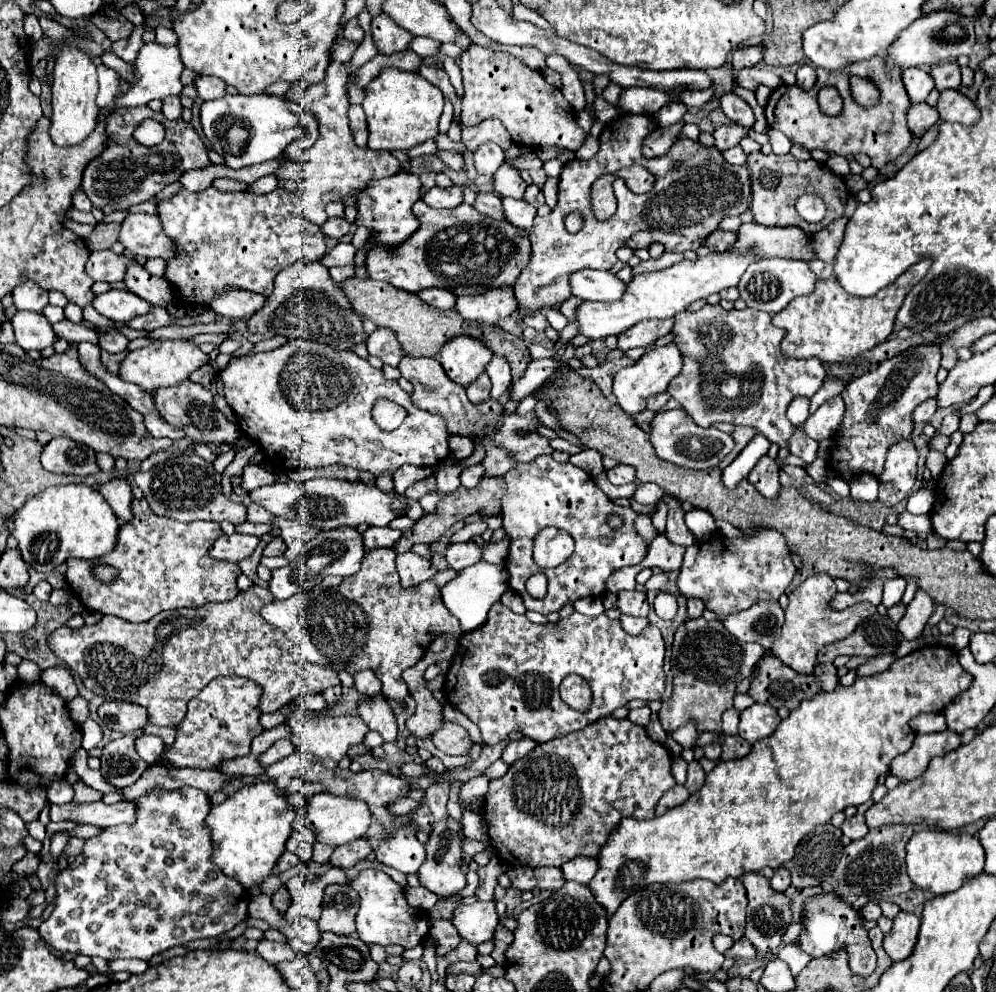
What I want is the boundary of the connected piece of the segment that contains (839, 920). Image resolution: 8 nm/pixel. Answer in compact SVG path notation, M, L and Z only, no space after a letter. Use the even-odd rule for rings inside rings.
M832 892L812 896L808 902L804 902L802 930L798 936L798 946L812 958L832 956L838 950L844 950L848 954L850 970L858 976L870 976L876 968L876 954L870 946L868 930L864 928L864 918L860 910L854 910L852 906L844 904L842 898Z

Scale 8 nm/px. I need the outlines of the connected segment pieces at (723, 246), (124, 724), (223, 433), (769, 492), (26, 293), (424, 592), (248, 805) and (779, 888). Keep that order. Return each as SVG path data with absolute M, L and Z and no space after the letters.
M714 230L714 232L708 234L708 238L704 240L704 244L706 244L712 252L726 252L728 248L732 248L734 242L736 242L736 234L734 234L734 232L724 232L724 230Z
M104 702L98 708L100 722L122 734L134 734L148 724L148 712L130 702Z
M186 380L172 388L160 388L154 392L154 400L156 400L156 408L158 408L160 416L168 424L182 428L192 442L212 442L212 444L220 446L222 442L232 444L236 438L240 438L240 428L236 424L230 424L222 416L222 412L212 402L214 398L212 398L210 390L204 388L202 384L194 384L194 382Z
M764 456L758 460L758 464L752 468L750 476L748 476L748 482L756 486L756 490L768 498L768 500L774 500L782 488L780 480L778 480L778 466L776 466L776 460L772 460L770 456Z
M26 280L22 286L14 288L14 306L18 310L42 312L46 304L48 304L48 290L42 290L38 284Z
M392 548L368 550L364 554L360 572L354 576L342 578L338 586L328 588L328 590L314 586L310 592L294 594L286 598L284 602L270 602L260 612L268 624L280 628L288 638L292 638L310 662L328 666L332 670L346 670L350 674L370 668L380 678L382 692L386 698L404 700L408 696L408 688L402 680L402 670L414 666L424 656L424 652L428 650L428 646L432 644L436 636L450 634L458 640L462 636L462 630L460 630L460 622L448 612L448 608L444 608L444 602L440 598L442 586L450 582L456 576L456 572L452 568L440 570L436 572L434 578L418 586L402 588L400 576L396 574L394 558L396 558L396 552L392 552Z
M258 782L240 788L236 794L214 806L204 820L212 838L212 862L228 876L240 882L240 886L252 888L268 878L284 852L284 844L292 834L292 822L298 812L286 802L278 788L270 782Z
M778 868L774 878L770 880L770 886L776 890L776 892L784 892L788 886L790 886L790 876L786 874L784 868Z

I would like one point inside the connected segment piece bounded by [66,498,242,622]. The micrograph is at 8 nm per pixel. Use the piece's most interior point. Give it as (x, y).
(162, 564)

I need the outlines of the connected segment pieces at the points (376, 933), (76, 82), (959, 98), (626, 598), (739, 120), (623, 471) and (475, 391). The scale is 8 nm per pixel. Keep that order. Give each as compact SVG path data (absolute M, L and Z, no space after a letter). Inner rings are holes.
M362 870L350 886L360 894L360 910L356 914L358 938L366 944L402 944L404 948L414 948L422 944L428 934L428 914L420 908L408 906L402 886L398 886L382 870Z
M56 46L54 52L54 80L52 80L52 118L50 118L50 138L56 146L74 146L80 144L98 124L100 108L96 106L98 82L96 82L96 66L92 58L74 46Z
M958 88L944 90L940 94L938 106L940 118L948 122L960 122L960 124L976 124L980 120L980 110L976 108L976 102L968 96L964 96Z
M642 590L618 592L618 608L622 614L640 616L640 618L646 618L648 610L650 610L650 606L646 602L646 594Z
M734 92L724 94L720 98L720 104L722 104L724 114L732 122L736 122L736 124L740 124L744 128L752 128L752 124L754 124L754 112L752 112L752 108L738 94L734 94Z
M616 464L614 468L610 468L608 472L608 480L612 484L628 484L628 482L634 482L636 480L636 474L632 470L632 466L626 466L626 464Z
M480 374L470 386L466 386L466 394L472 404L486 402L490 398L490 378L488 374Z

